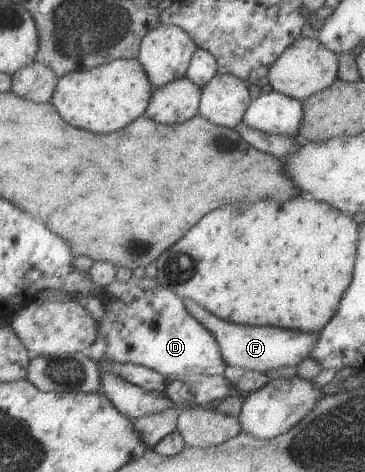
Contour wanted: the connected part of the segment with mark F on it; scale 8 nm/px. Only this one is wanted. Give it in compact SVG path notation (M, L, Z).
M185 297L184 302L188 312L217 336L220 346L223 348L223 357L230 367L240 367L264 373L275 368L278 370L282 366L298 366L306 358L312 357L311 353L321 339L321 334L318 331L309 333L308 331L274 328L274 326L255 327L233 323L217 317L211 310L204 308L193 298Z

